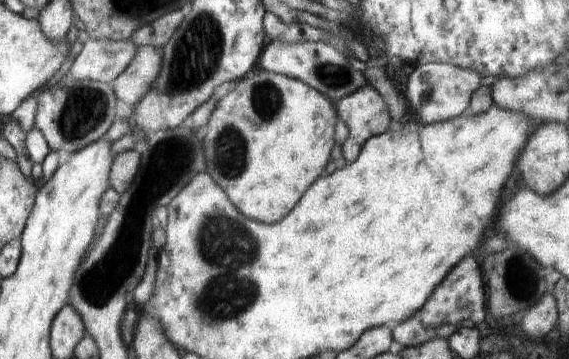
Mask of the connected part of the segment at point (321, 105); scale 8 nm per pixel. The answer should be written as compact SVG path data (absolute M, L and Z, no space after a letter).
M269 70L249 73L239 80L235 89L219 97L209 121L199 129L206 172L245 217L268 224L277 223L323 173L329 153L336 144L333 135L337 121L333 102L300 79Z

